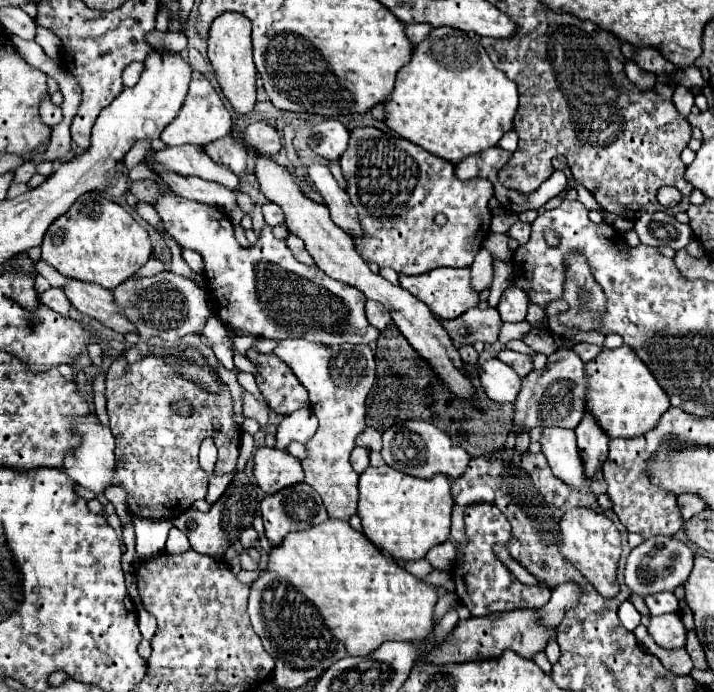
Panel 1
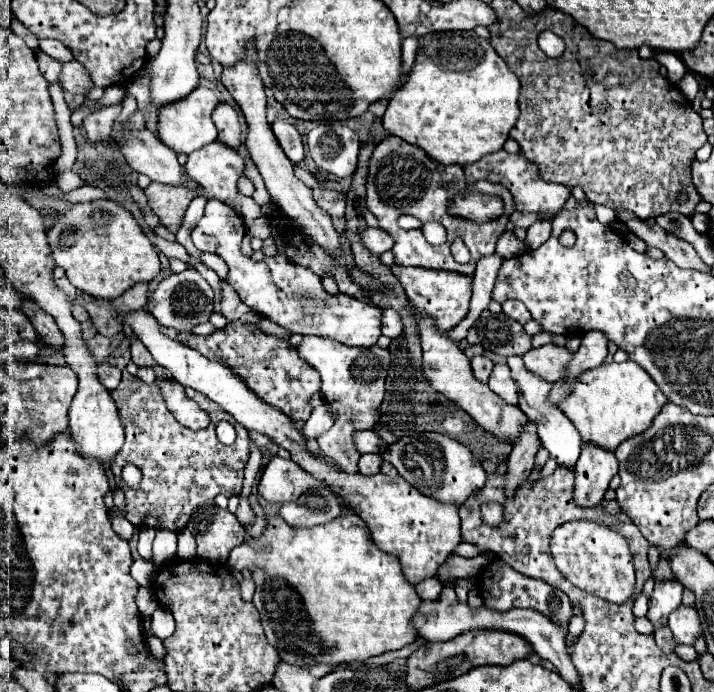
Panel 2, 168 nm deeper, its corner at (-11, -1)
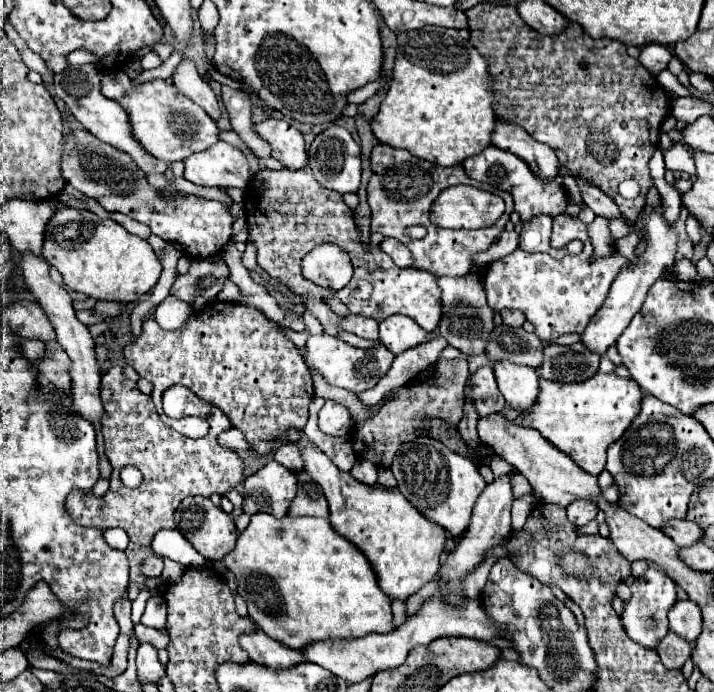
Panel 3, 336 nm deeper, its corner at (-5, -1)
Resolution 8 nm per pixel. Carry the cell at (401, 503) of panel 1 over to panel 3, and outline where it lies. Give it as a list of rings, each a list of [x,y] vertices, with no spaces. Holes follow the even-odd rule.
[[[304,448],[300,452],[306,462],[304,470],[324,490],[332,528],[366,556],[376,572],[378,586],[386,596],[392,600],[406,600],[436,576],[446,542],[446,534],[438,524],[430,524],[430,520],[422,518],[422,514],[404,500],[396,488],[366,486],[354,480],[348,472],[340,472],[332,460],[316,448]]]

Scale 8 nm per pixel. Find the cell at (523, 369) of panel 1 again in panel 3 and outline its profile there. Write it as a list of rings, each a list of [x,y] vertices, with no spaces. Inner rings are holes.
[[[576,342],[572,346],[550,344],[544,348],[544,364],[538,368],[538,374],[552,382],[584,382],[598,372],[600,354],[594,354],[586,344]]]

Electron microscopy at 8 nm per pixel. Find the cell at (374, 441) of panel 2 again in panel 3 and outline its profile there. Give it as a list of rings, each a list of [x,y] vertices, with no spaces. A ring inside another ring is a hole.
[[[314,397],[309,410],[309,419],[306,426],[302,428],[304,434],[318,446],[322,448],[322,452],[344,472],[350,472],[350,468],[354,466],[354,462],[358,460],[358,456],[352,452],[352,444],[348,438],[334,438],[334,436],[326,436],[318,426],[318,413],[326,400],[320,397]]]

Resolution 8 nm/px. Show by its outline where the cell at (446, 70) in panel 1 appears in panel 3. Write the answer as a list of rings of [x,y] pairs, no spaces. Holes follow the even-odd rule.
[[[426,26],[422,30],[400,32],[396,42],[394,78],[378,114],[370,120],[370,128],[378,142],[390,144],[392,148],[404,148],[416,158],[438,166],[462,164],[462,160],[482,152],[490,144],[490,134],[496,122],[492,108],[494,94],[488,90],[490,82],[486,58],[480,56],[478,50],[458,34],[458,30]]]

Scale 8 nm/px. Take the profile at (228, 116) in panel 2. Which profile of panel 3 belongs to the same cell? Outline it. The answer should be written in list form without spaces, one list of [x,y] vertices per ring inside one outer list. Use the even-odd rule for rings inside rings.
[[[184,58],[178,64],[178,68],[172,74],[172,82],[182,94],[186,94],[190,100],[194,100],[198,106],[202,106],[206,110],[206,114],[212,116],[212,120],[220,118],[220,108],[218,108],[216,94],[212,92],[210,84],[198,74],[196,64],[192,60]]]

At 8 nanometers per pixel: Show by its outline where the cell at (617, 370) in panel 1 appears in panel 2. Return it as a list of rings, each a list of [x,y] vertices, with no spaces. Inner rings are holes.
[[[626,360],[622,364],[602,364],[578,376],[576,384],[572,384],[572,396],[564,400],[560,410],[572,420],[584,442],[614,450],[620,442],[646,432],[666,402],[668,398],[660,392],[650,374],[640,364]]]

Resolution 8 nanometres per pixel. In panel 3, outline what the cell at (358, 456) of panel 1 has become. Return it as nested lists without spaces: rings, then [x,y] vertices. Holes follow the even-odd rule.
[[[364,458],[356,460],[356,464],[354,464],[354,468],[350,470],[350,474],[352,474],[356,480],[360,480],[362,484],[368,484],[368,486],[376,484],[376,480],[378,480],[378,468],[376,468],[372,462],[364,460]]]

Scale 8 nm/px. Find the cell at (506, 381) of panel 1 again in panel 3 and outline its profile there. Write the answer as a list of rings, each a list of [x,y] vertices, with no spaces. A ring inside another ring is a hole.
[[[478,368],[474,374],[470,374],[468,386],[470,386],[470,400],[474,402],[480,418],[496,414],[504,408],[506,402],[496,386],[492,368]]]

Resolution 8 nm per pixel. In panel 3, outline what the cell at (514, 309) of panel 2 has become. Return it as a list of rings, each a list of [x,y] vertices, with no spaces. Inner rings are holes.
[[[502,310],[500,316],[502,316],[502,322],[512,326],[512,328],[520,328],[524,324],[524,320],[526,320],[526,316],[522,312],[518,312],[518,310]]]

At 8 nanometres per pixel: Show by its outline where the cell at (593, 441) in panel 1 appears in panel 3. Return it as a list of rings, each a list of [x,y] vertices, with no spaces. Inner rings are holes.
[[[574,500],[568,508],[566,508],[566,514],[568,514],[568,520],[574,524],[574,526],[584,526],[588,524],[590,520],[596,518],[596,504],[590,502],[590,500]]]

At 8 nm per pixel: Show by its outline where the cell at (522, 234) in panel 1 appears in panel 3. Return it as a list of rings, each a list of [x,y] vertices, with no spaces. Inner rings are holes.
[[[536,216],[526,222],[520,230],[520,248],[528,252],[548,252],[550,250],[550,234],[552,234],[552,218]]]

